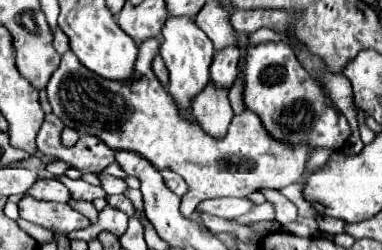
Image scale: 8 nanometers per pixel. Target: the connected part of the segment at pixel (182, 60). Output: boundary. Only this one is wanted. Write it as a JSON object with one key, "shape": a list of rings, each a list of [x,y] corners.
{"shape":[[[180,16],[180,18],[168,18],[168,22],[162,28],[162,44],[160,44],[160,56],[166,64],[168,70],[168,94],[174,98],[178,112],[184,120],[198,124],[196,116],[192,114],[190,106],[192,106],[192,98],[196,94],[200,94],[204,90],[204,86],[210,82],[210,64],[214,58],[214,46],[210,42],[210,38],[196,26],[196,22],[188,16]]]}

